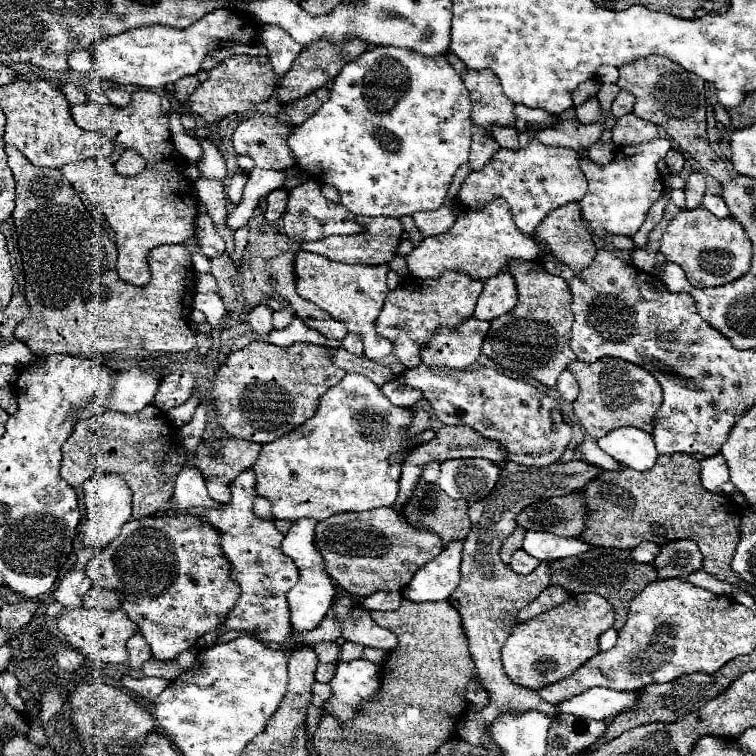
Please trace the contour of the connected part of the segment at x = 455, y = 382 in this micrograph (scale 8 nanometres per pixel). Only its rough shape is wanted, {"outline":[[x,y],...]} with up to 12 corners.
{"outline":[[487,367],[403,371],[445,425],[551,465],[573,429],[537,383]]}

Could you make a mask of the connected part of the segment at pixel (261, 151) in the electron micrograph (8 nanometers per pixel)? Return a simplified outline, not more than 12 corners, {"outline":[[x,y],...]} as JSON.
{"outline":[[251,115],[233,147],[259,169],[291,169],[289,127]]}

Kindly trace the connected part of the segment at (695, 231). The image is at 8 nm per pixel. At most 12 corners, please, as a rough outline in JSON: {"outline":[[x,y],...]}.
{"outline":[[705,207],[679,211],[659,251],[693,287],[751,267],[743,225]]}

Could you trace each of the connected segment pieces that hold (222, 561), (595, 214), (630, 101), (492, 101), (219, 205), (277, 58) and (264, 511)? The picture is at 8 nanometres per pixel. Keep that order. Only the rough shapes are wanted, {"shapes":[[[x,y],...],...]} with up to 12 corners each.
{"shapes":[[[193,513],[127,521],[93,587],[157,659],[241,597],[221,531]],[[669,139],[617,149],[589,181],[583,217],[603,237],[633,237],[665,191]],[[619,91],[611,105],[615,117],[623,117],[633,111],[633,95]],[[447,61],[471,93],[471,121],[487,135],[517,125],[515,105],[491,69]],[[197,179],[195,191],[207,207],[227,253],[235,249],[235,231],[227,227],[225,185]],[[279,27],[259,29],[273,71],[285,75],[303,49]],[[257,497],[254,513],[257,517],[273,520],[271,503]]]}

